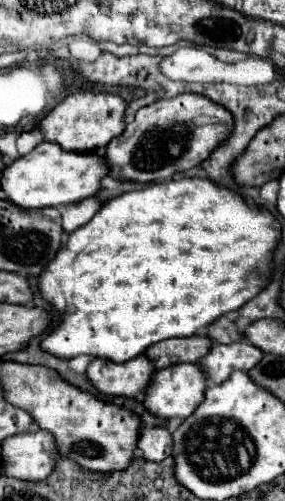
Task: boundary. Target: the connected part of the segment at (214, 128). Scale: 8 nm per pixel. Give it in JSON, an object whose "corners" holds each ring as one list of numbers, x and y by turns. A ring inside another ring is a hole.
{"corners":[[179,94,171,100,157,100,143,106,135,120,125,126,125,132,107,144,105,164,109,176,135,182,169,180,175,172,189,170,201,164,231,132,231,114,219,104,199,94]]}

